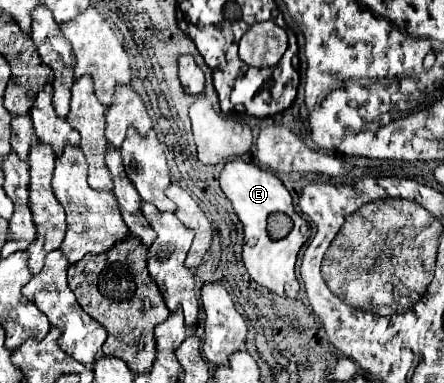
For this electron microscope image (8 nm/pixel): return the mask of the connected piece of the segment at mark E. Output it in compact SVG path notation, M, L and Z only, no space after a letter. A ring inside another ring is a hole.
M233 160L227 162L221 172L221 190L231 200L235 214L239 216L243 230L245 230L245 246L243 246L243 262L249 272L249 276L275 292L283 298L295 298L299 292L299 282L295 278L295 260L301 250L301 246L311 238L311 226L309 222L295 210L293 198L285 184L271 172L265 172L249 162ZM271 212L285 212L293 220L293 230L283 240L271 240L267 234L267 218Z

